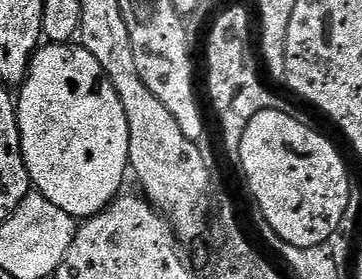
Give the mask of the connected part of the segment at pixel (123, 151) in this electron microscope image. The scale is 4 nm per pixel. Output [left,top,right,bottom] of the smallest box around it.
[17,42,129,221]

